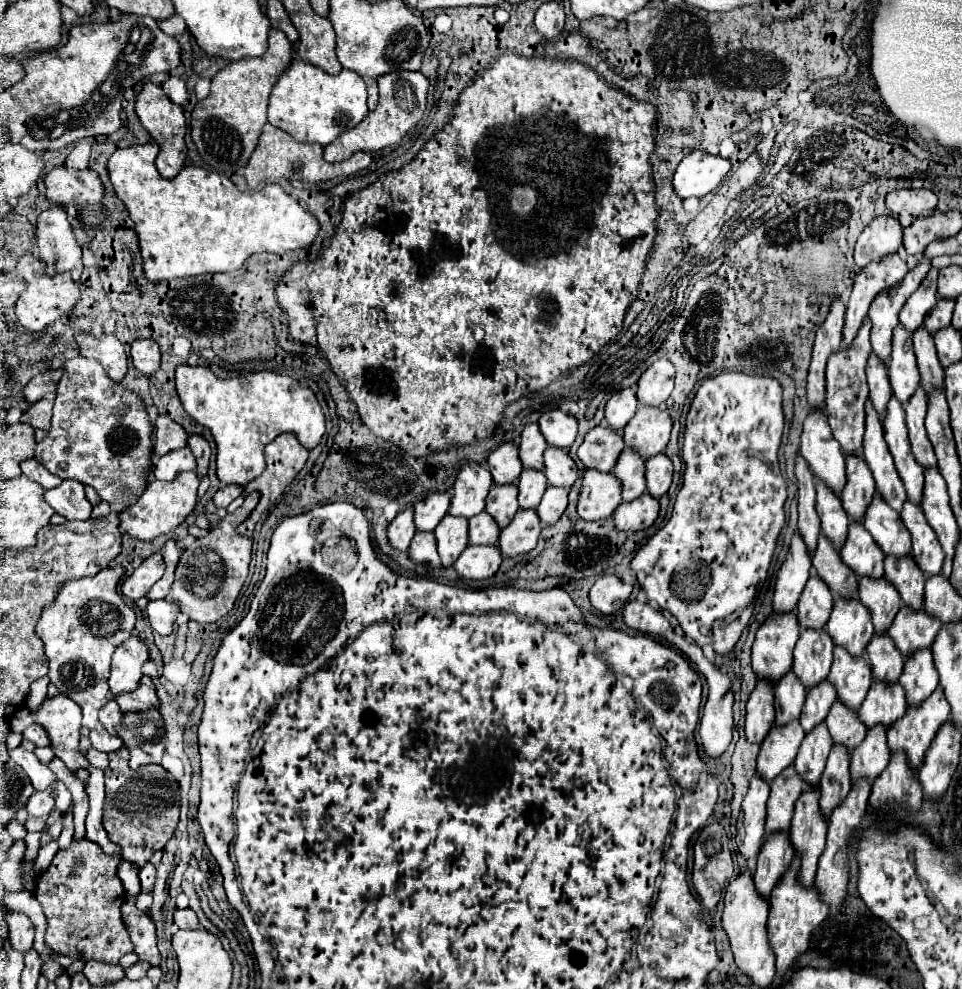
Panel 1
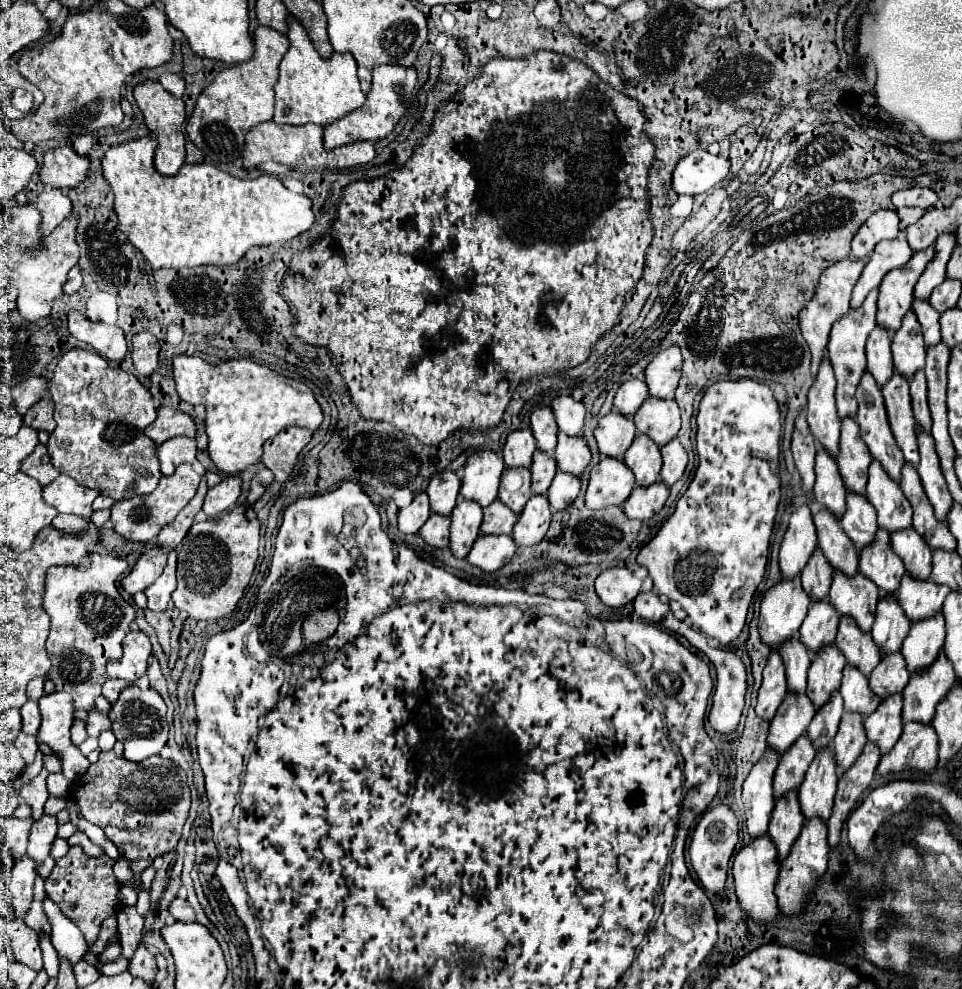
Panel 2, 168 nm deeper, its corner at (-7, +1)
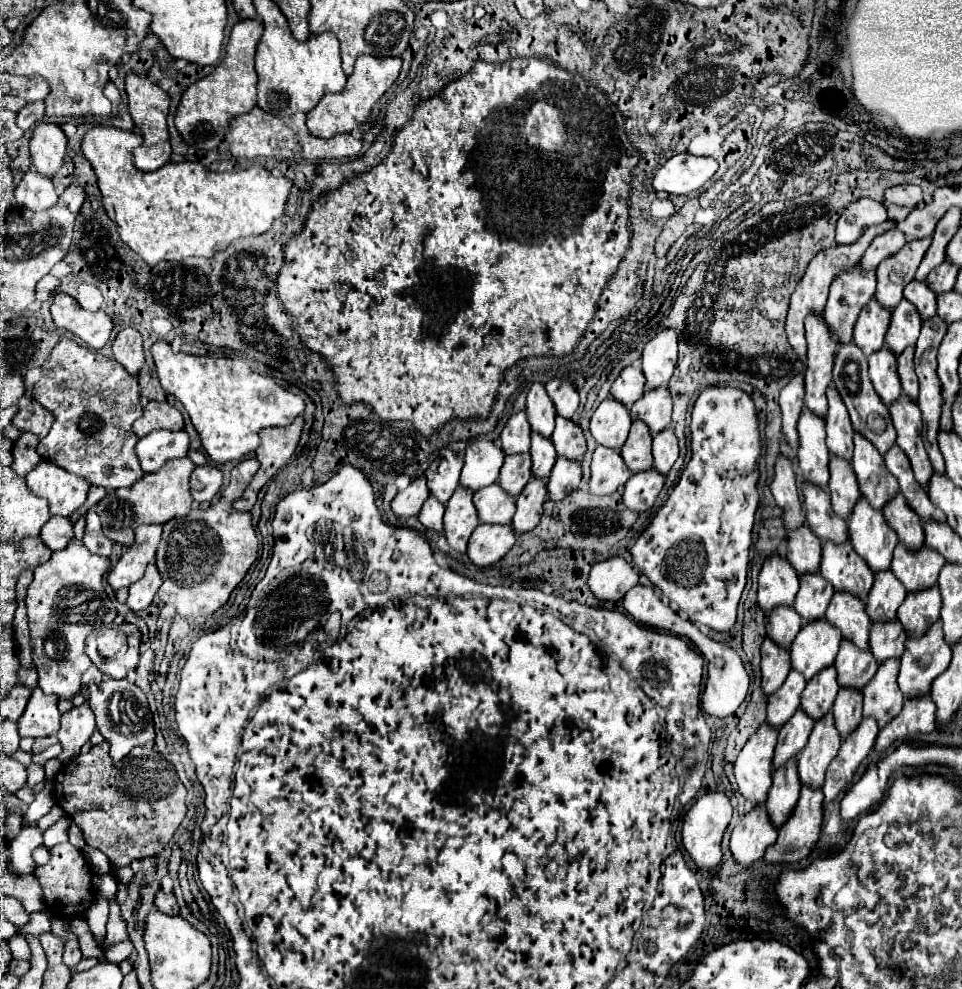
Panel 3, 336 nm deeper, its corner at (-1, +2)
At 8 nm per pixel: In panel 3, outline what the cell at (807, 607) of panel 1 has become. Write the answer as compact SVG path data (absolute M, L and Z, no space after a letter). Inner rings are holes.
M800 526L796 530L786 532L788 552L786 558L792 562L798 574L804 572L816 572L822 560L822 542L808 530L808 526Z

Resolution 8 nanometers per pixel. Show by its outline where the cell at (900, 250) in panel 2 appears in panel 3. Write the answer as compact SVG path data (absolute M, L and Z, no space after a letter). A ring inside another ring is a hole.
M892 228L892 230L888 230L888 232L876 236L874 242L872 242L872 244L868 246L868 250L864 252L864 256L862 256L862 260L860 260L860 266L862 266L864 270L876 270L878 264L880 264L884 258L896 254L904 244L906 244L906 236L904 236L898 228Z

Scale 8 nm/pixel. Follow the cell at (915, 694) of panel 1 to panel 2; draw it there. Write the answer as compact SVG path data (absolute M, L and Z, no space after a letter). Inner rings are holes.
M942 613L930 619L924 619L920 623L914 623L910 627L908 637L902 645L902 655L906 659L906 667L912 675L926 671L934 659L938 659L942 645L944 645L944 617Z

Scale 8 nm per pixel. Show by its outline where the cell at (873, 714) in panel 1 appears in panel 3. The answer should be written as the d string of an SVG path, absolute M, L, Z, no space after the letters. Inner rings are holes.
M872 622L868 644L878 662L884 662L888 658L900 658L904 652L906 634L900 622Z

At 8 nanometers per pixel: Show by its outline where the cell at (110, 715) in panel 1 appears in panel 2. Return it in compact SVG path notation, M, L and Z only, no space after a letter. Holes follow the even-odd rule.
M98 697L96 699L96 709L90 711L90 719L86 723L86 729L88 729L90 737L98 737L100 731L110 729L108 713L110 713L110 703L104 697Z

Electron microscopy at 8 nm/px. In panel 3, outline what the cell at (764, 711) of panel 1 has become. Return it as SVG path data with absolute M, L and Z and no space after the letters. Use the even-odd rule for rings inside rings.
M768 636L762 642L762 690L766 696L778 690L786 680L792 668L788 654L790 650L776 646L776 642L772 642Z

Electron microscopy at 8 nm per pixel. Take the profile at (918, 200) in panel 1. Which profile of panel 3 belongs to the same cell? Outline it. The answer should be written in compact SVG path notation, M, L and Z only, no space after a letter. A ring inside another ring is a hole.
M912 184L892 186L884 192L884 196L886 196L886 204L898 204L898 206L908 206L908 208L916 208L918 204L922 204L920 186L912 186Z

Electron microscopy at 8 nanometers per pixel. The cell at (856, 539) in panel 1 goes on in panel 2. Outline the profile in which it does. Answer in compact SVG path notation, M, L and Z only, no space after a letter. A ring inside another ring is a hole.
M848 493L846 515L840 519L840 523L858 551L862 551L862 549L870 547L870 543L874 543L876 533L878 533L878 523L876 523L874 507L866 501L866 497Z

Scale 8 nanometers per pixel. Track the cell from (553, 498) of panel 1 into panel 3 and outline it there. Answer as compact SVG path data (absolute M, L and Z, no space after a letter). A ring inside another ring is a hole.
M558 456L556 464L552 468L552 474L548 478L548 494L550 494L550 498L552 500L562 500L572 490L576 490L580 480L582 480L580 462Z

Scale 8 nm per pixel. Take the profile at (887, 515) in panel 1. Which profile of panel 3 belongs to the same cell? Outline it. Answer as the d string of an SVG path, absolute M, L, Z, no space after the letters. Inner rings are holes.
M854 432L854 456L852 466L858 476L860 492L868 498L868 502L882 510L884 504L898 492L898 482L892 474L886 472L882 454L868 442L864 436Z

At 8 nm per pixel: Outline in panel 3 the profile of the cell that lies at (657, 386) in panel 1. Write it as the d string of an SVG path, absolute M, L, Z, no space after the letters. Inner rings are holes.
M666 328L658 332L642 350L642 370L646 376L646 390L668 386L678 358L676 330Z

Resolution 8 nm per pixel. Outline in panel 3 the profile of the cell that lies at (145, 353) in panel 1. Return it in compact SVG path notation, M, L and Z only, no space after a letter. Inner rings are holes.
M134 328L120 330L112 342L112 358L118 360L128 370L128 374L138 374L144 364L140 332Z

